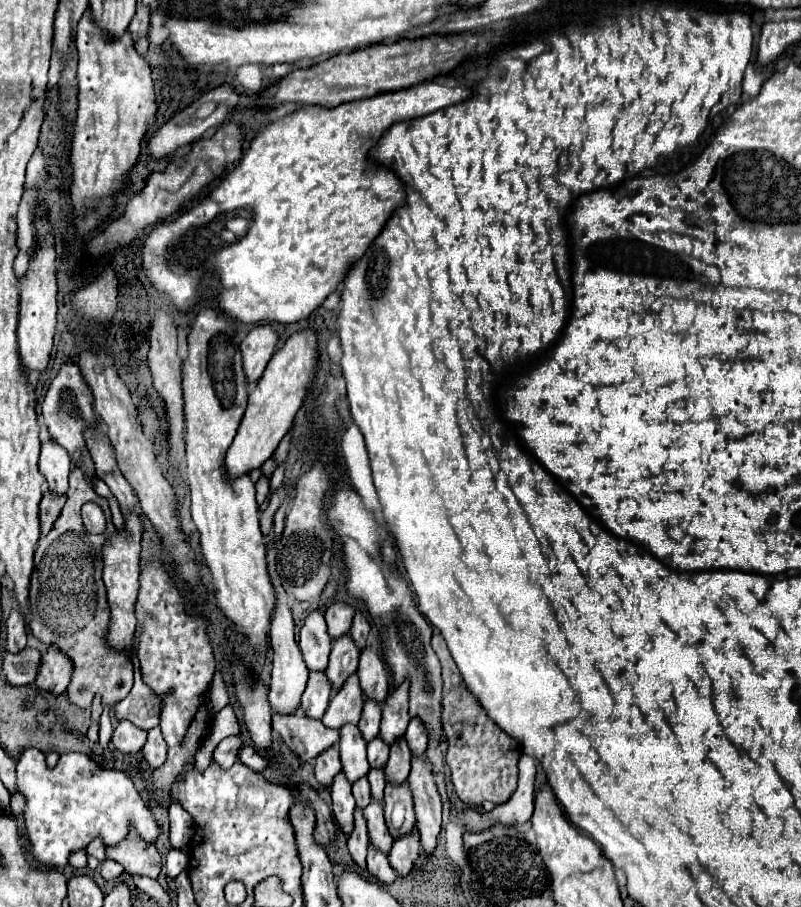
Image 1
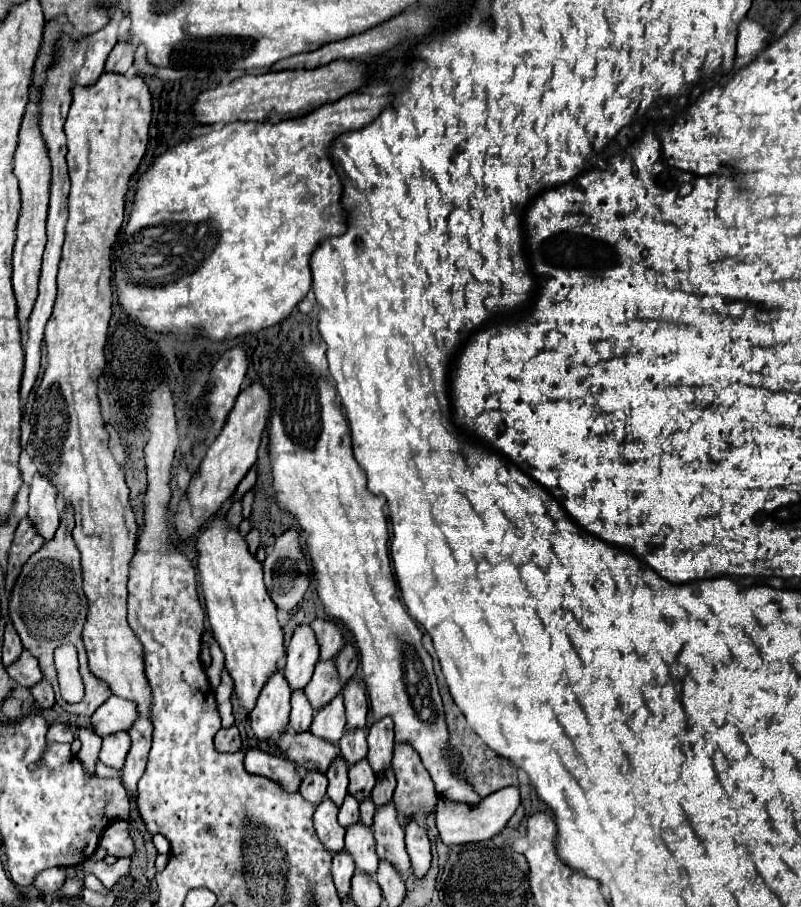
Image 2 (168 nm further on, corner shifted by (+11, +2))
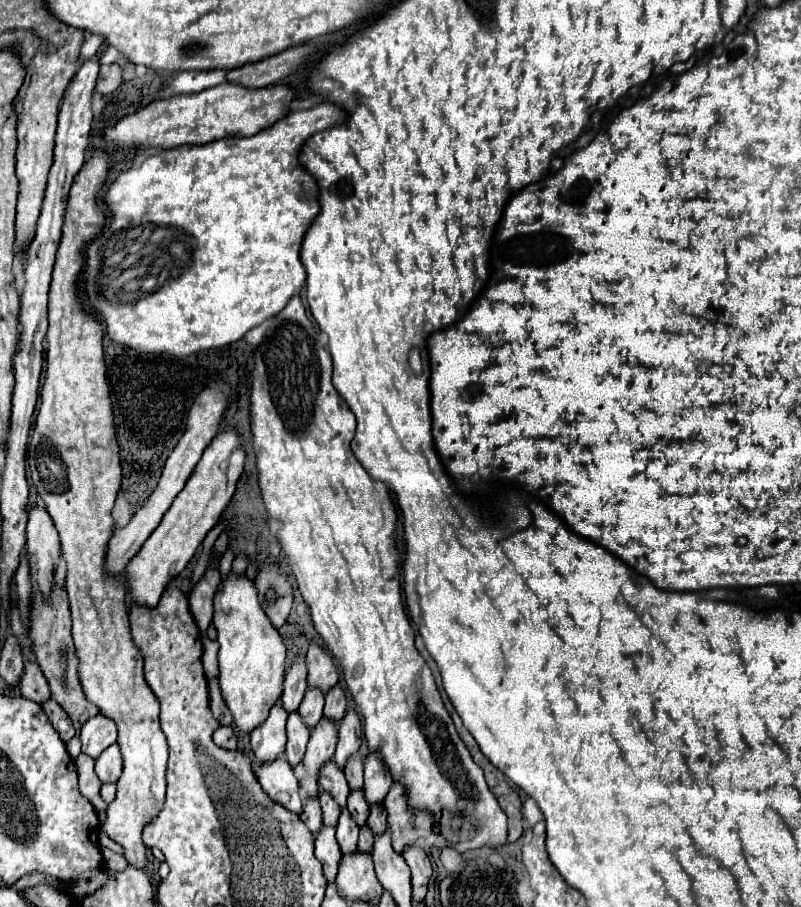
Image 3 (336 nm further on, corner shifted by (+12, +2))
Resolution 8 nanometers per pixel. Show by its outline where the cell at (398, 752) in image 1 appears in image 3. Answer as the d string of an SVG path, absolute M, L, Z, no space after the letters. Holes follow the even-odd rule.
M374 805L370 807L370 817L368 817L368 827L370 831L374 831L374 835L382 835L386 831L386 811L382 805Z

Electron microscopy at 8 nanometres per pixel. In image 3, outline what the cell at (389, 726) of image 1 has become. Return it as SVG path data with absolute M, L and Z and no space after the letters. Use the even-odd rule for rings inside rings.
M370 753L364 761L364 793L368 805L382 805L392 785L390 771L386 769L382 757Z

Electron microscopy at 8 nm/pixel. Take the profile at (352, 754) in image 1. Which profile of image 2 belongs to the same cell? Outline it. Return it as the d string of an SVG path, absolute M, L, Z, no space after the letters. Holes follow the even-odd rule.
M339 755L339 759L335 759L335 763L331 763L331 767L327 769L327 779L329 779L327 797L333 799L337 805L341 805L347 795L347 771L349 765L343 759L343 755Z

